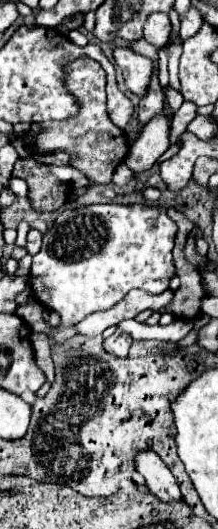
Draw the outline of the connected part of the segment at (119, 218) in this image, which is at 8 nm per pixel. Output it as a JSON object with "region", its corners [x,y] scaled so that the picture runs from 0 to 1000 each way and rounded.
{"region":[[[404,388],[349,395],[294,395],[266,403],[248,425],[202,440],[193,471],[147,486],[138,543],[156,565],[220,584],[257,588],[284,603],[284,618],[367,611],[385,599],[523,580],[596,546],[651,546],[679,554],[743,554],[771,546],[771,531],[798,520],[789,467],[817,425],[725,391],[670,388]]]}

